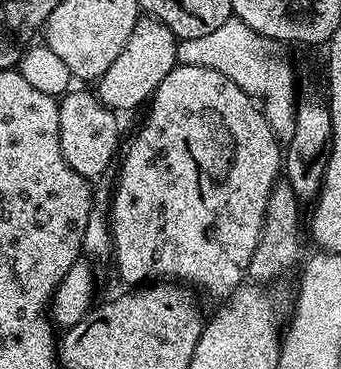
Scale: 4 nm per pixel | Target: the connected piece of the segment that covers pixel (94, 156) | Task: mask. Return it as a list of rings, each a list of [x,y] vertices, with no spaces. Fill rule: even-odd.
[[[69,90],[59,100],[59,146],[63,150],[63,158],[67,158],[67,166],[71,166],[71,170],[75,170],[75,174],[82,176],[84,180],[90,182],[96,181],[96,176],[101,176],[109,167],[114,167],[113,155],[117,152],[117,120],[118,113],[112,108],[108,108],[106,104],[102,104],[92,91],[75,92]]]

